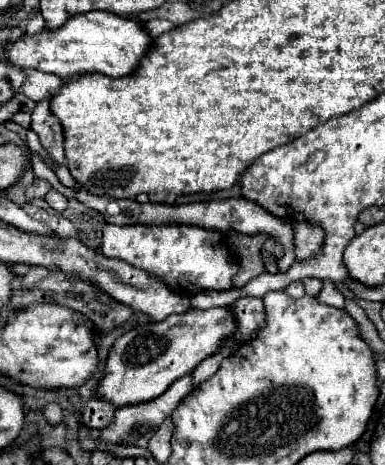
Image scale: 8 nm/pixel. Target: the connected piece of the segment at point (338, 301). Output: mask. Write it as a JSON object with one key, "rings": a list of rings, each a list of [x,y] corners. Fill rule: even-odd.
{"rings":[[[324,281],[324,287],[322,291],[318,293],[316,297],[320,303],[326,303],[326,305],[332,305],[336,309],[344,309],[344,295],[340,293],[340,289],[336,287],[334,281]]]}

